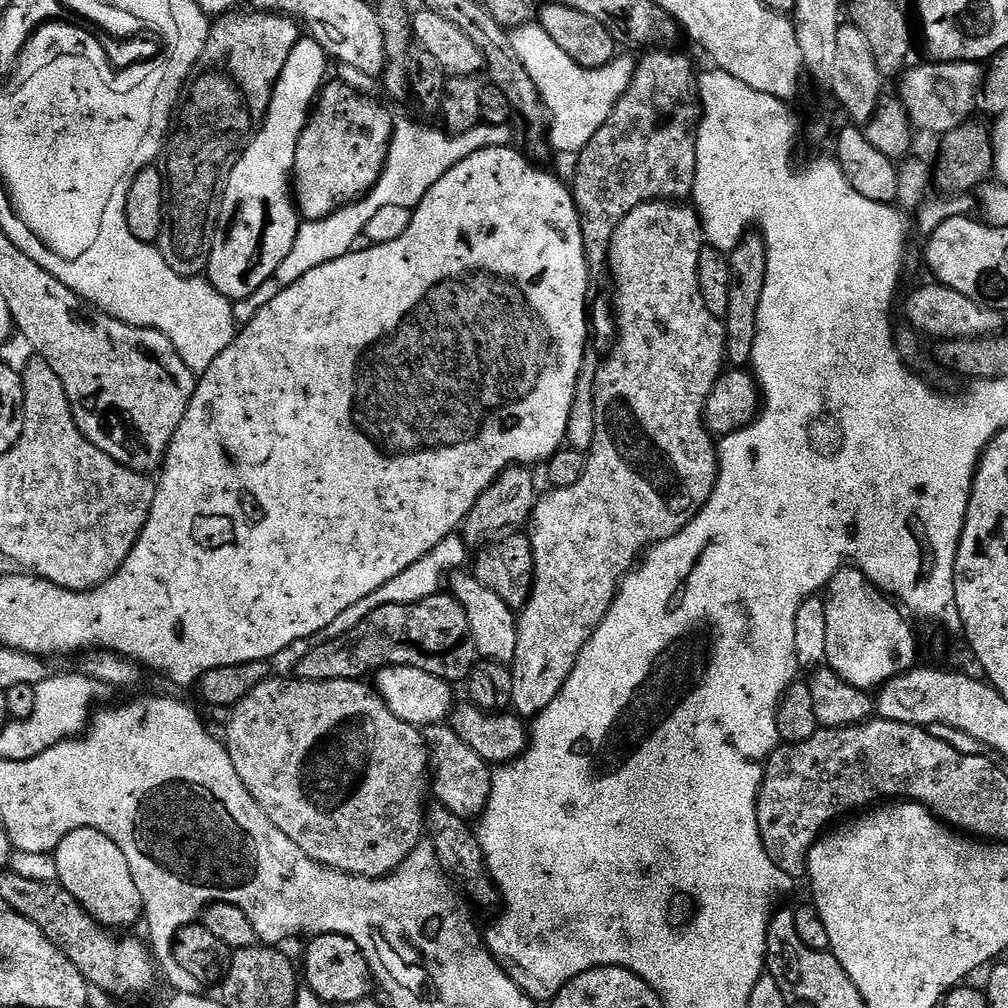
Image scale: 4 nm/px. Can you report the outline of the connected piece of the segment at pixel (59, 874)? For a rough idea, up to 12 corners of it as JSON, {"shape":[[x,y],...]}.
{"shape":[[93,828],[66,834],[55,879],[99,924],[141,919],[130,862]]}

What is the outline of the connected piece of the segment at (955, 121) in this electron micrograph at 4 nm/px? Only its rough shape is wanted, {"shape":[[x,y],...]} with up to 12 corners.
{"shape":[[927,62],[899,77],[913,125],[943,134],[969,123],[985,69]]}

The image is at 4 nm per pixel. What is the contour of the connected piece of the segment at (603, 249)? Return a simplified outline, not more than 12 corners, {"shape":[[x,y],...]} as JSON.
{"shape":[[639,57],[578,153],[572,196],[589,273],[614,230],[696,177],[698,72]]}

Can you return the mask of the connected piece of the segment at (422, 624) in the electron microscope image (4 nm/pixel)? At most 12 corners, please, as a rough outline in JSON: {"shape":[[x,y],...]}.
{"shape":[[451,594],[382,606],[314,646],[295,679],[410,666],[467,681],[470,618]]}

